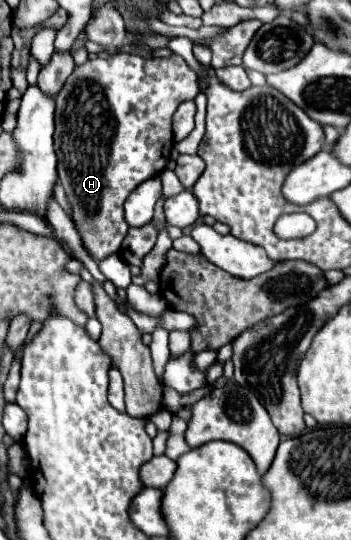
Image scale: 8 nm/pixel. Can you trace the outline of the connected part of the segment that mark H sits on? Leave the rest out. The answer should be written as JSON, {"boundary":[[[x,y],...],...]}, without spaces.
{"boundary":[[[126,52],[112,58],[98,56],[88,60],[84,66],[76,66],[72,76],[66,80],[56,98],[54,148],[58,156],[58,180],[66,190],[72,220],[82,238],[82,246],[96,262],[120,250],[120,244],[128,232],[122,204],[138,184],[158,176],[158,172],[166,168],[174,144],[172,116],[182,102],[194,100],[198,92],[196,72],[176,54],[156,60]]]}

